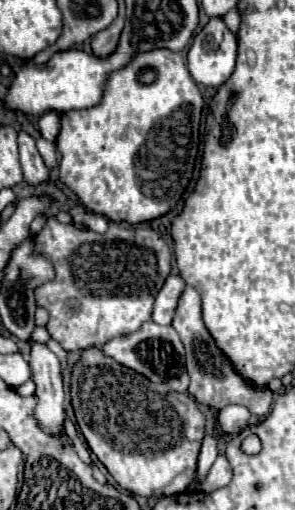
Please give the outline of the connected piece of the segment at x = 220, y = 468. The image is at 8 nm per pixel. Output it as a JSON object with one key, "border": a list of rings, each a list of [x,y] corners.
{"border":[[[219,454],[215,464],[211,466],[207,476],[203,480],[193,480],[193,484],[187,486],[187,490],[199,490],[199,492],[213,492],[217,488],[223,488],[231,482],[233,478],[233,470],[229,460],[225,458],[225,454]]]}

